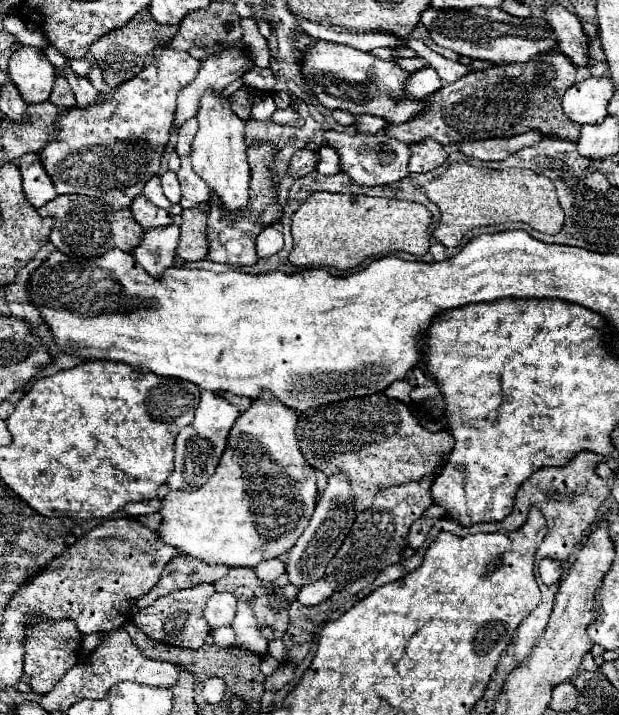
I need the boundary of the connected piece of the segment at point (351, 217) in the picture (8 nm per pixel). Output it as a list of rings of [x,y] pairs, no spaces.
[[[313,193],[293,213],[293,249],[289,261],[295,267],[333,267],[355,269],[367,259],[387,255],[393,251],[405,251],[415,257],[423,257],[429,251],[427,227],[431,213],[413,201],[369,197],[369,195],[345,195],[345,193]]]

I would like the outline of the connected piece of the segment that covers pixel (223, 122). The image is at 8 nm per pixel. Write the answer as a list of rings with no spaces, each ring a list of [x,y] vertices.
[[[205,95],[201,99],[201,109],[197,113],[199,131],[191,145],[191,161],[193,171],[209,185],[209,189],[219,197],[221,205],[229,213],[239,213],[249,203],[249,163],[247,163],[247,147],[243,143],[243,129],[245,121],[239,119],[229,103],[221,99],[221,95]]]

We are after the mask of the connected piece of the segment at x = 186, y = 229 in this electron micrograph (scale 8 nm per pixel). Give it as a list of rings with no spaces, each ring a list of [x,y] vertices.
[[[199,203],[193,209],[183,209],[181,213],[181,239],[175,249],[185,261],[199,261],[207,255],[207,213],[209,203]]]

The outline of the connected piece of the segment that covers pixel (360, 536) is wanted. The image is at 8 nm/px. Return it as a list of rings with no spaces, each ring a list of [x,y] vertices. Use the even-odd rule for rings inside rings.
[[[427,475],[427,479],[421,479],[419,483],[407,483],[405,487],[391,487],[387,491],[379,491],[375,503],[355,519],[347,539],[339,547],[337,555],[329,561],[325,569],[327,573],[315,583],[301,587],[297,601],[307,607],[319,605],[335,591],[365,577],[367,573],[381,571],[393,563],[399,563],[401,551],[407,547],[407,531],[411,523],[417,521],[423,515],[423,511],[433,505],[431,483],[433,483],[433,475]]]

